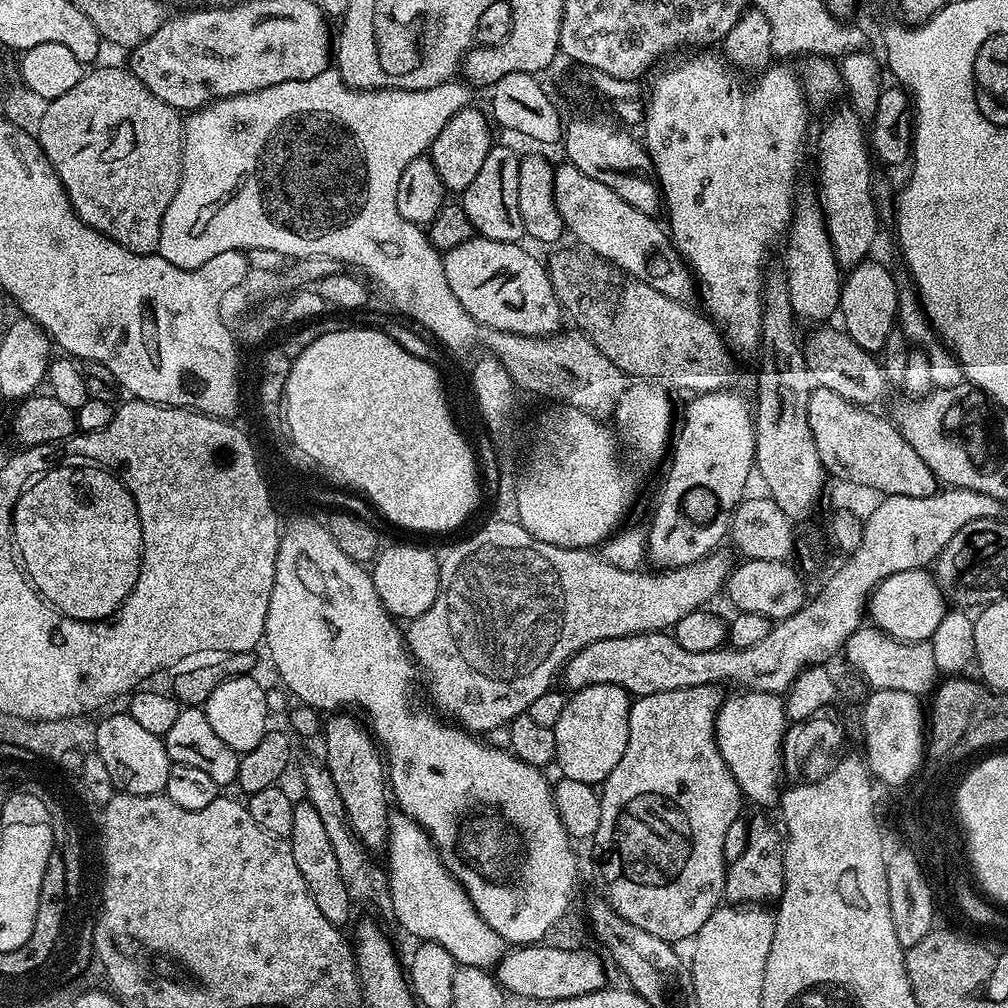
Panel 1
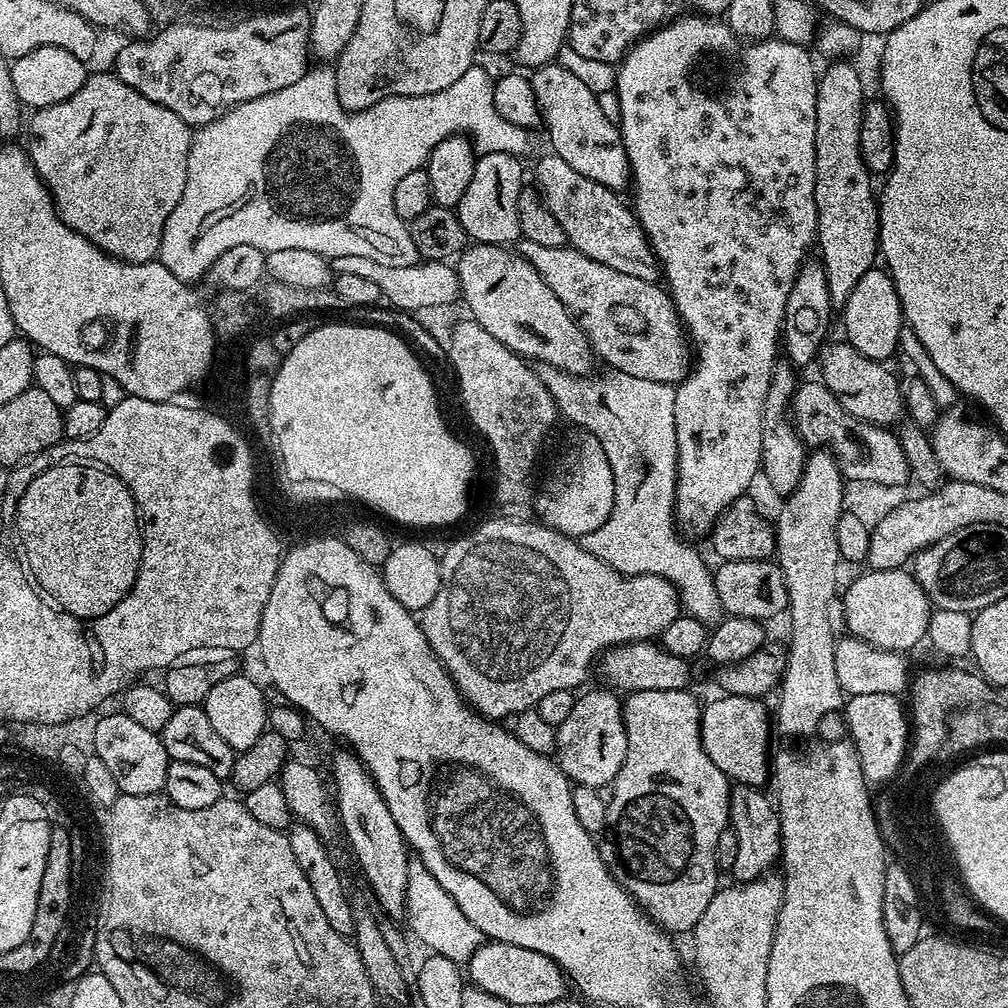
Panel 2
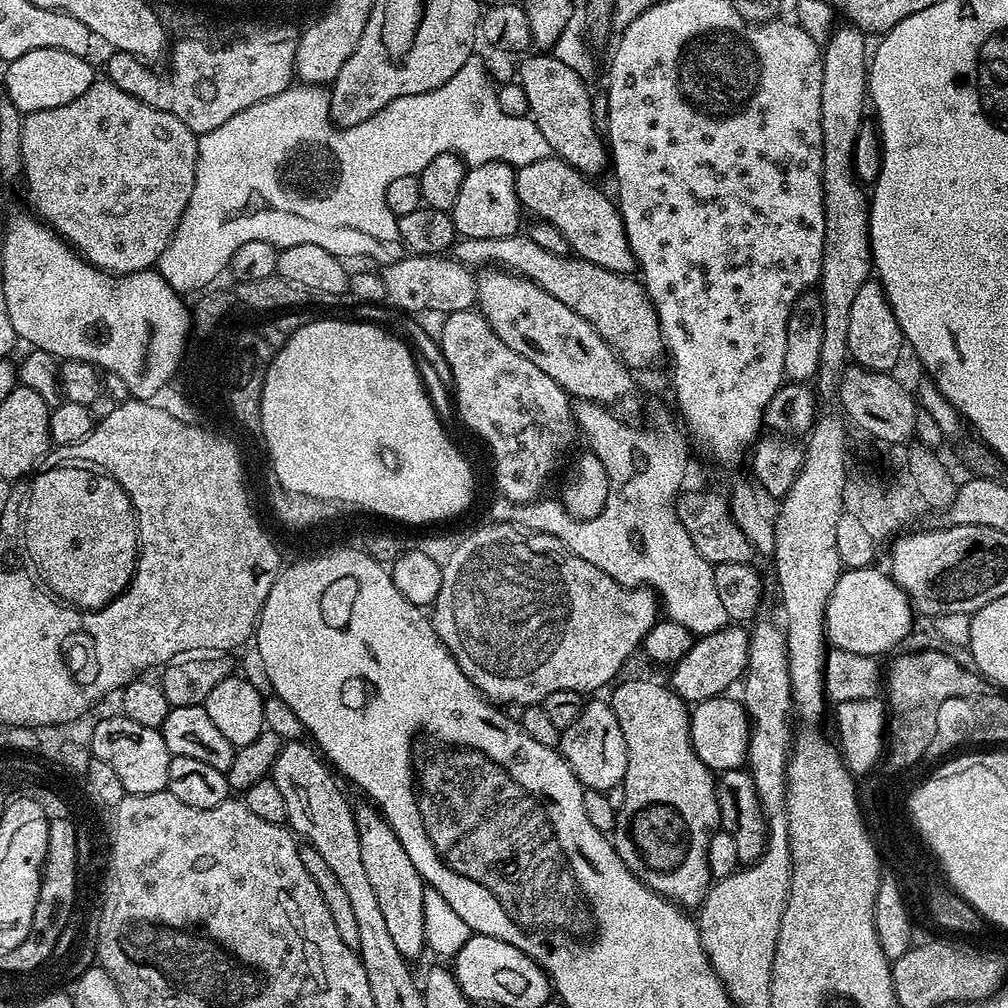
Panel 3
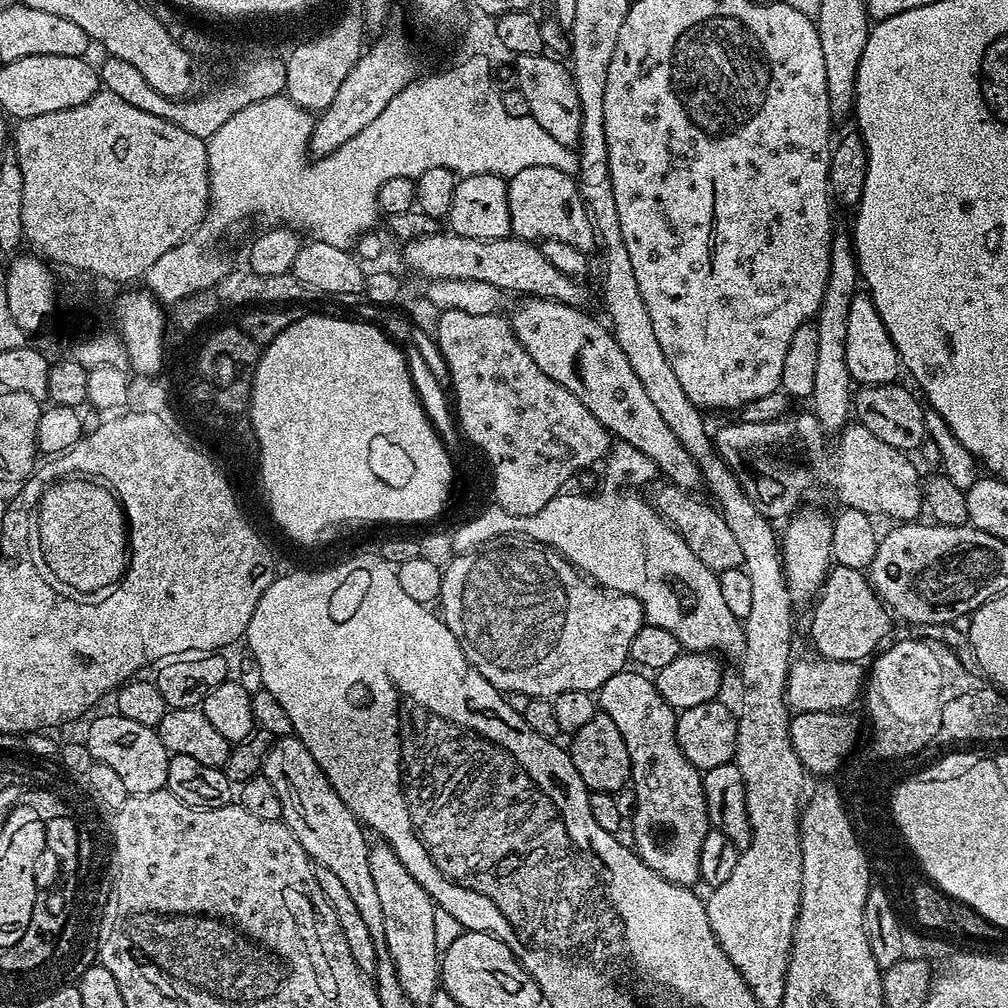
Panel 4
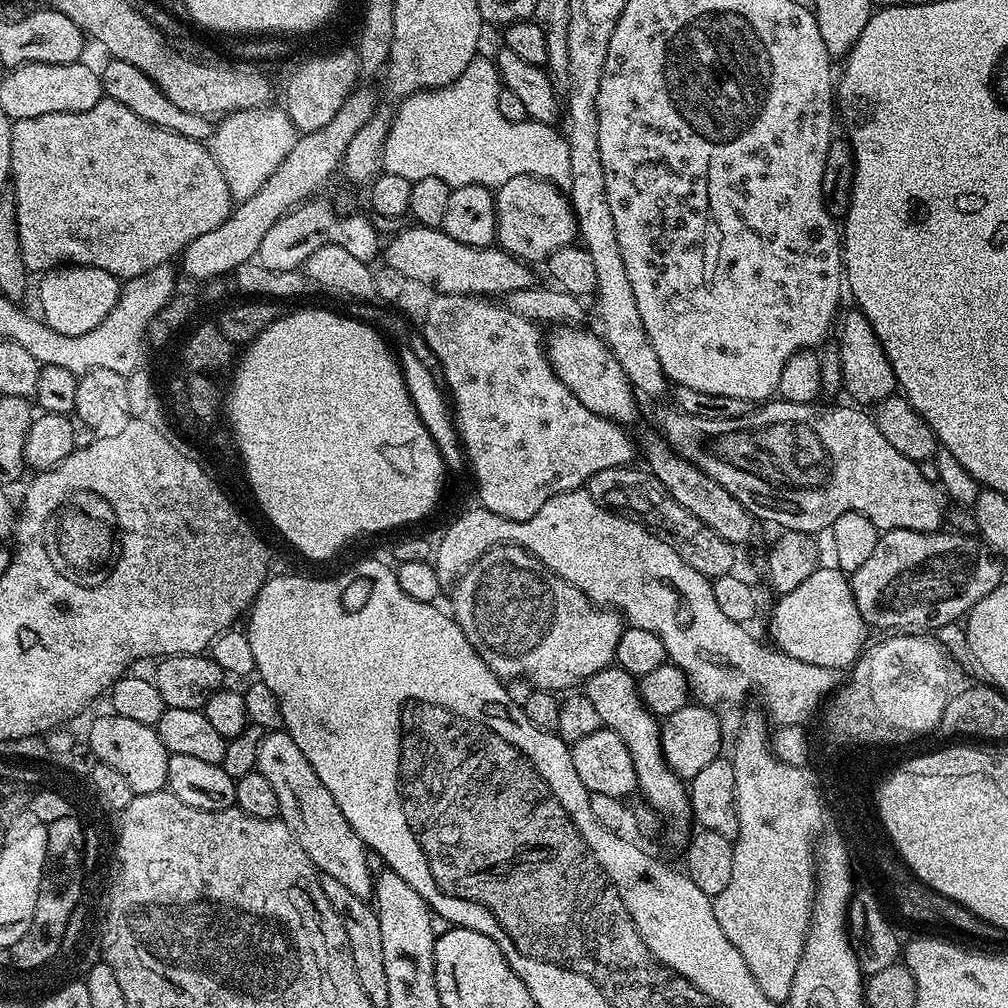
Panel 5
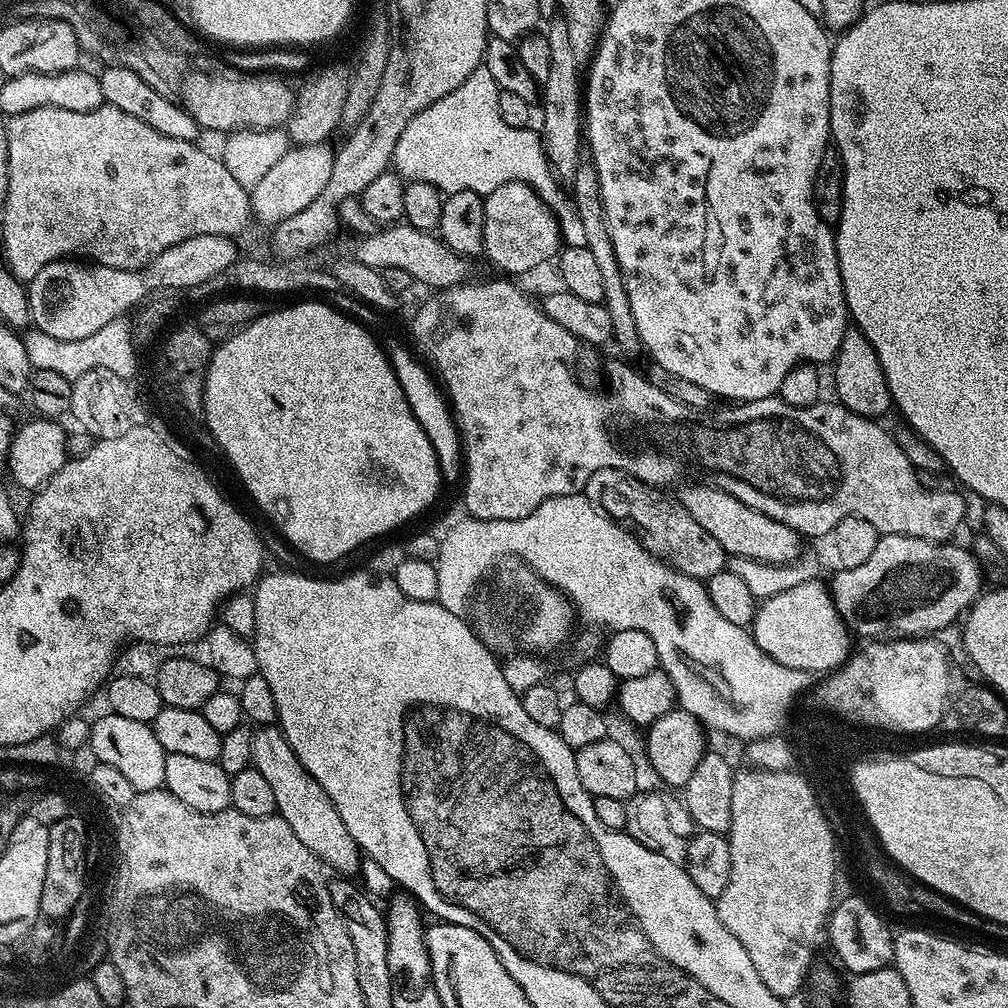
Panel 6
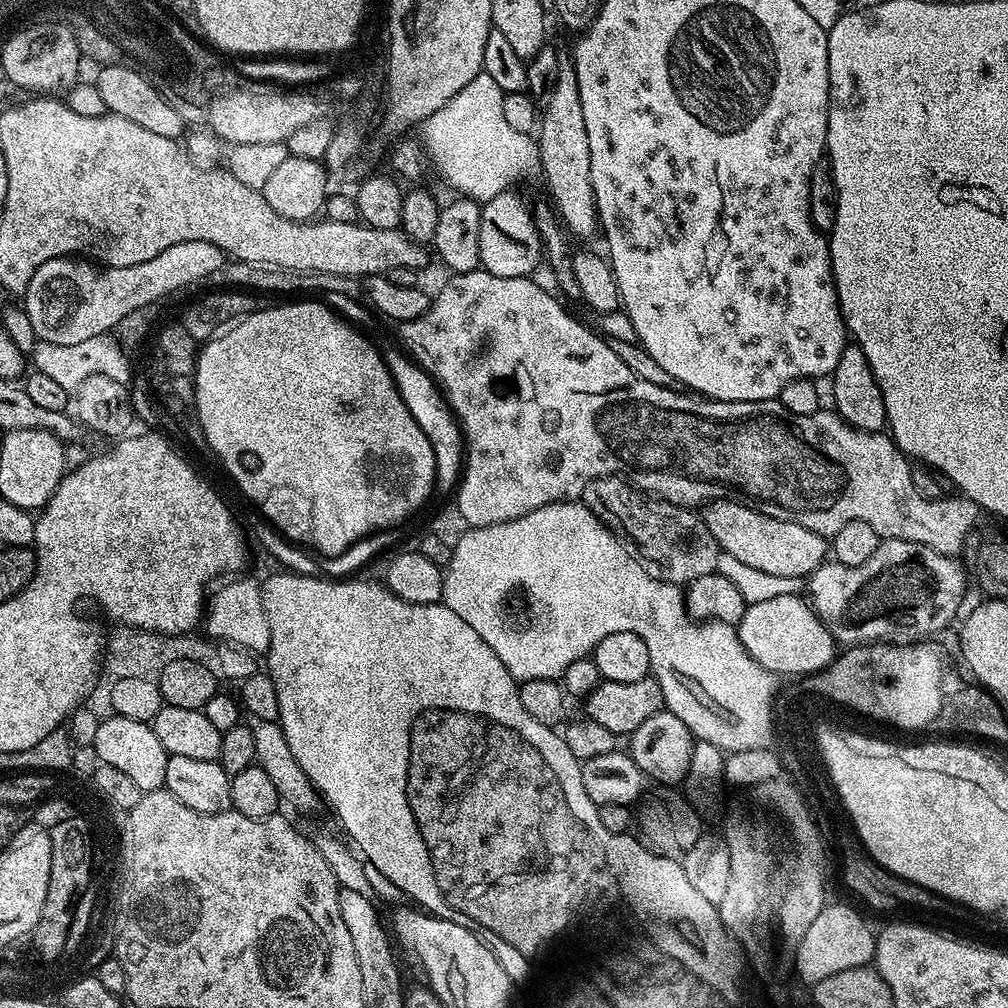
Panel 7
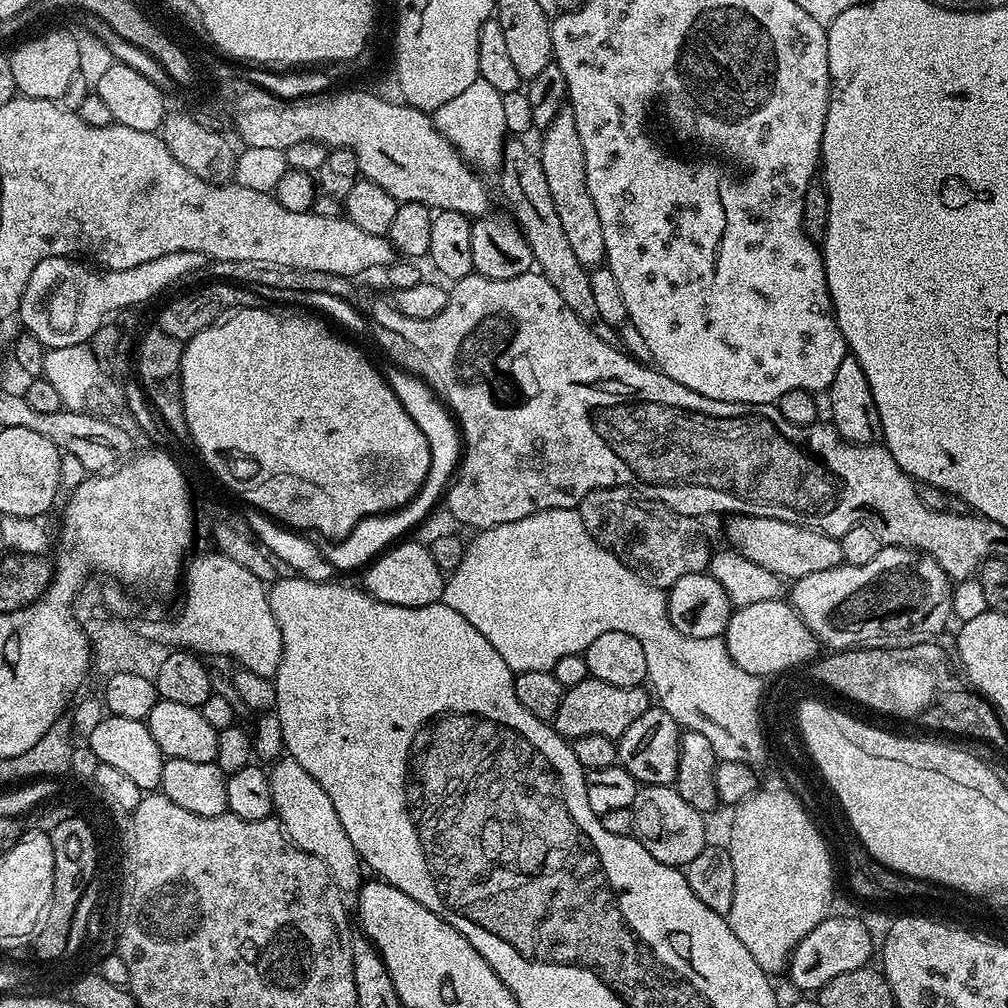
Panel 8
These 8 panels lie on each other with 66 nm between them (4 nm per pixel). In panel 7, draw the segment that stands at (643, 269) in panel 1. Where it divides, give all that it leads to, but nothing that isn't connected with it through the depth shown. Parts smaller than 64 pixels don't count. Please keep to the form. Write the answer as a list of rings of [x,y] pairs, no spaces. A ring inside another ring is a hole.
[[[516,190],[483,201],[478,226],[478,254],[480,268],[498,278],[531,277],[532,271],[542,264],[540,236],[535,228],[533,209],[524,205]]]

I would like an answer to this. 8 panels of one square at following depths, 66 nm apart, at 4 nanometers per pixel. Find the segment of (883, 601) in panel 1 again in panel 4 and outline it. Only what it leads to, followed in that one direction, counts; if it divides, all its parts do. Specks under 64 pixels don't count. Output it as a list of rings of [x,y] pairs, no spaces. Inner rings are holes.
[[[833,567],[811,608],[812,626],[808,632],[813,646],[820,651],[817,653],[825,660],[864,662],[885,643],[890,613],[872,588],[871,579],[861,569]]]

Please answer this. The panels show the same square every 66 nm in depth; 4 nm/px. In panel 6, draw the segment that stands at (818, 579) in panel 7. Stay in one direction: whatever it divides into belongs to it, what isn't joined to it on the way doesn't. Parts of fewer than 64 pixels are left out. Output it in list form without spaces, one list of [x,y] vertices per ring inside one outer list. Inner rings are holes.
[[[881,535],[878,546],[874,546],[870,558],[854,570],[842,570],[833,575],[830,591],[832,604],[849,633],[864,638],[920,638],[925,634],[936,634],[947,624],[961,619],[972,606],[972,601],[981,595],[980,571],[982,565],[967,547],[959,548],[956,542],[937,542],[913,536]]]

